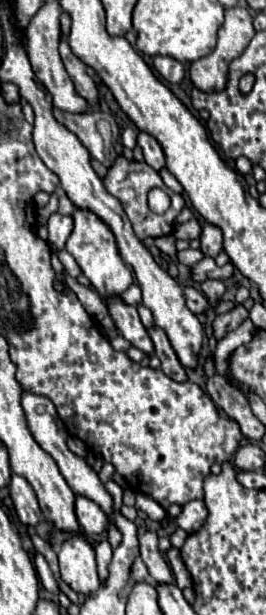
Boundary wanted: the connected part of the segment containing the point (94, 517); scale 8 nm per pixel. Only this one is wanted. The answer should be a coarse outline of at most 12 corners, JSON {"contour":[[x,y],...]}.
{"contour":[[77,496],[75,512],[87,534],[103,534],[109,516],[93,500]]}

